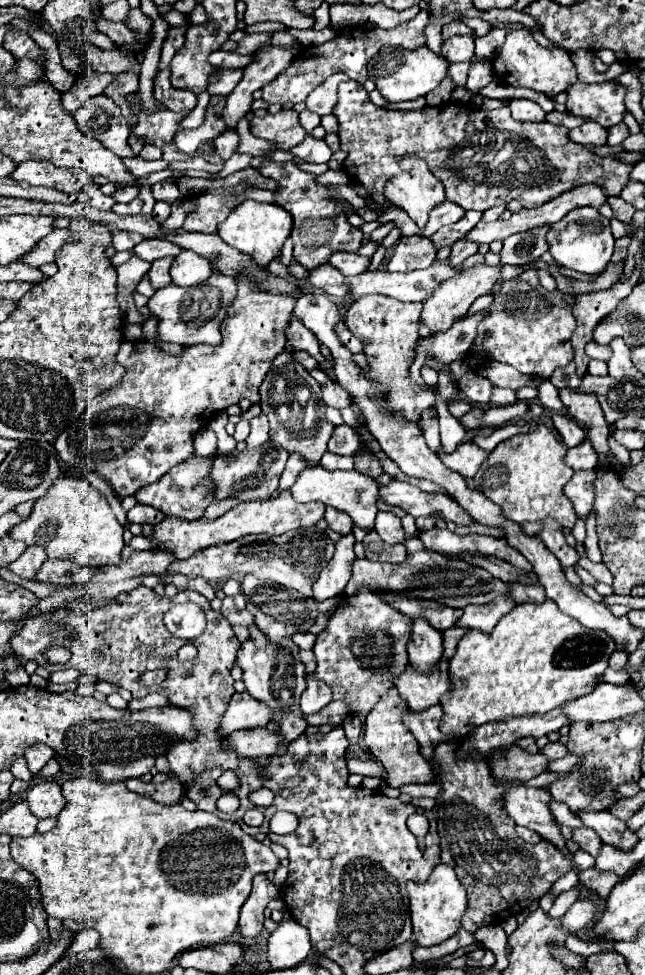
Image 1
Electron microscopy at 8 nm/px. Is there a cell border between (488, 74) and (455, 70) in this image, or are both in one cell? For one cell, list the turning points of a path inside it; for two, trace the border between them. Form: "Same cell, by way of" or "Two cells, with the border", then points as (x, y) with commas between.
Two cells, with the border (465, 86), (466, 82), (468, 81), (470, 64), (472, 64), (473, 61), (486, 62), (487, 59)

